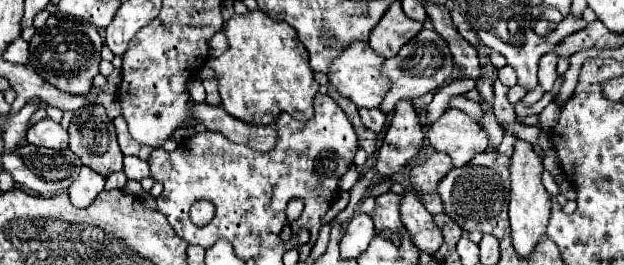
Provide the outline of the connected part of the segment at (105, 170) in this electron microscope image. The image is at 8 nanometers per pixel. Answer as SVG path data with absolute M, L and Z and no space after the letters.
M88 105L80 111L74 113L72 123L68 127L70 133L70 149L80 157L80 161L90 167L92 171L108 177L112 171L122 171L122 151L116 143L116 133L114 133L114 125L112 119L106 115L104 107L100 105Z

